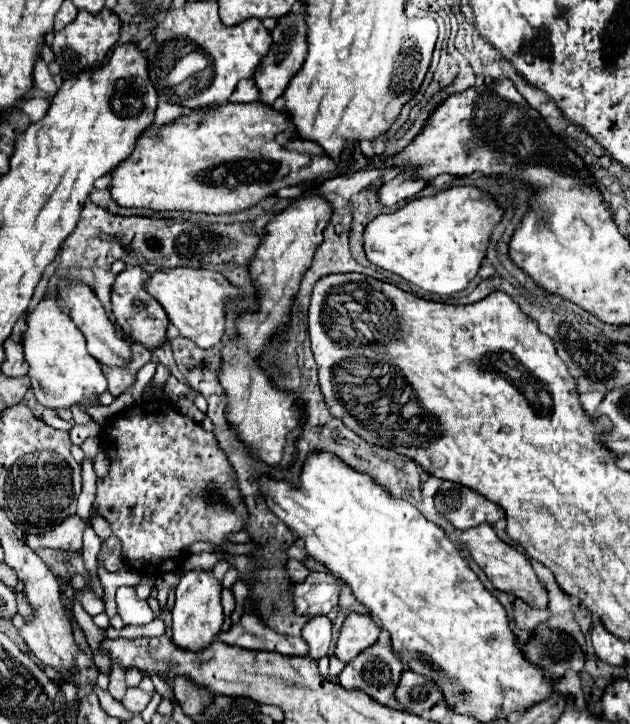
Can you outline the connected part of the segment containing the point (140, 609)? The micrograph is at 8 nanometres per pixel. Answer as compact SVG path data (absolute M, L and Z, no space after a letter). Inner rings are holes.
M121 586L117 590L117 612L125 624L147 624L153 620L153 612L145 600L139 600L135 588Z

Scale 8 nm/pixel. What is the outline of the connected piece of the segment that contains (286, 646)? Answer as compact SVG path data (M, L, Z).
M243 614L227 632L221 630L217 638L225 644L247 650L273 650L285 656L307 656L305 640L273 632L255 614Z

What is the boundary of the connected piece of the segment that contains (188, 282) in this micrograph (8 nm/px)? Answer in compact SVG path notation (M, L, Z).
M167 268L151 274L145 280L145 290L159 300L163 310L167 312L171 324L179 330L181 336L193 340L199 348L207 350L221 342L225 332L223 320L223 304L227 296L237 296L233 284L229 284L219 272L199 270L199 268Z

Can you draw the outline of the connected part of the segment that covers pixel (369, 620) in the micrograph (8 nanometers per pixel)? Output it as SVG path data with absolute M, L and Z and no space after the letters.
M349 614L341 628L335 656L347 664L353 660L353 656L361 654L361 650L373 646L379 638L379 632L381 628L375 624L371 614Z

